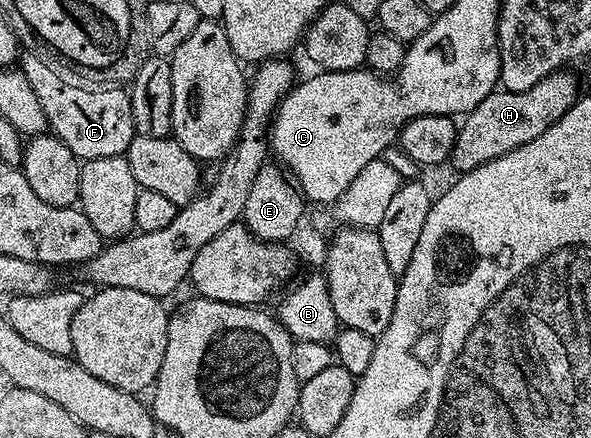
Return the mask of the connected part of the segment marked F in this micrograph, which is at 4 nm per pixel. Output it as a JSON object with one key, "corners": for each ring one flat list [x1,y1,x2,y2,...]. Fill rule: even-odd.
{"corners":[[28,53,23,57,21,70,29,85,33,85,37,101,41,101,50,134,61,140,81,161,126,156,136,133,131,116,131,96,122,86,99,85,94,88,96,91,90,91,87,85,65,85,45,61,39,61]]}

